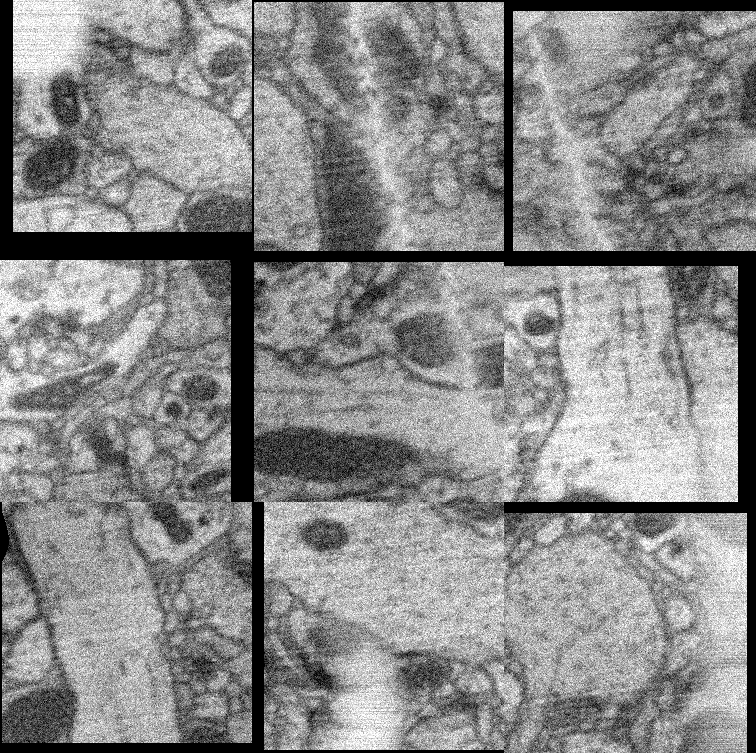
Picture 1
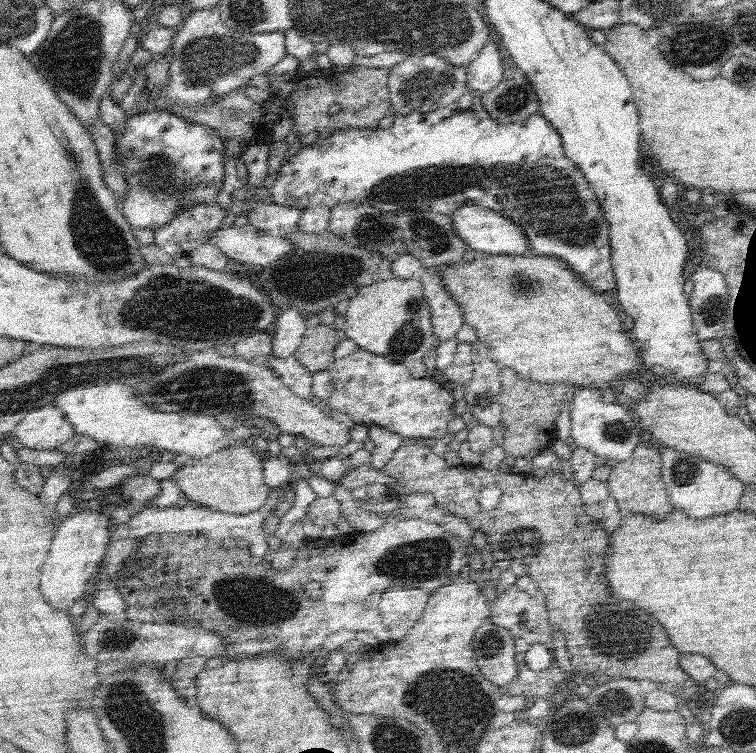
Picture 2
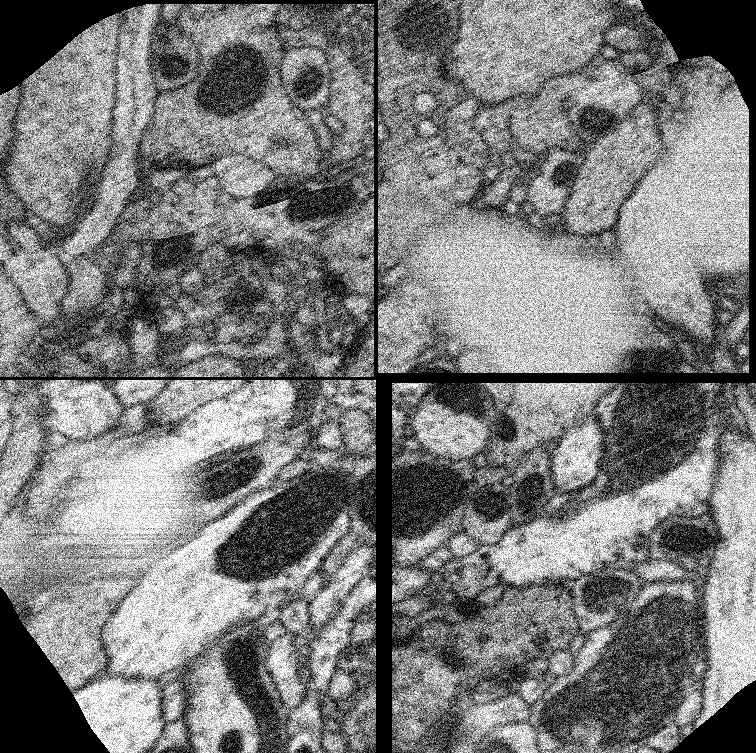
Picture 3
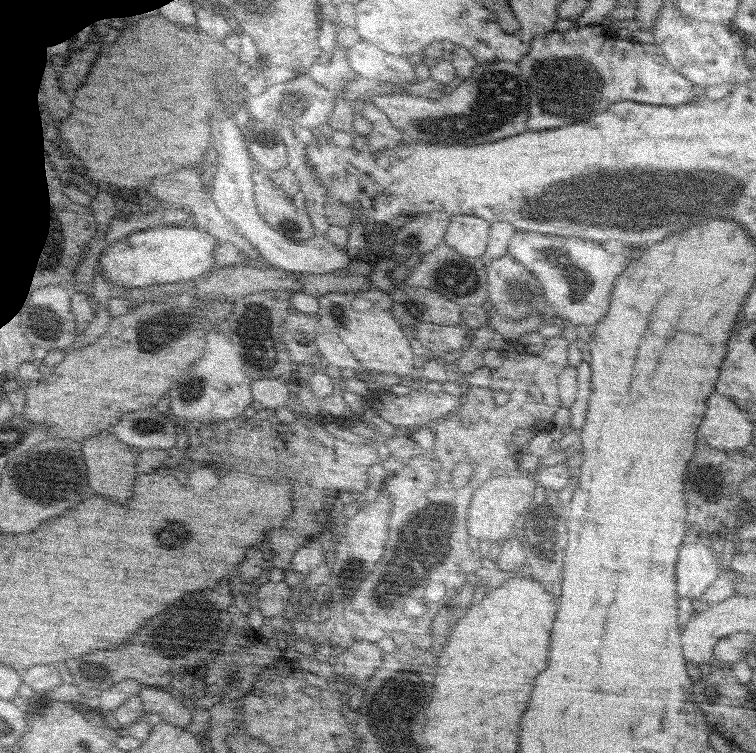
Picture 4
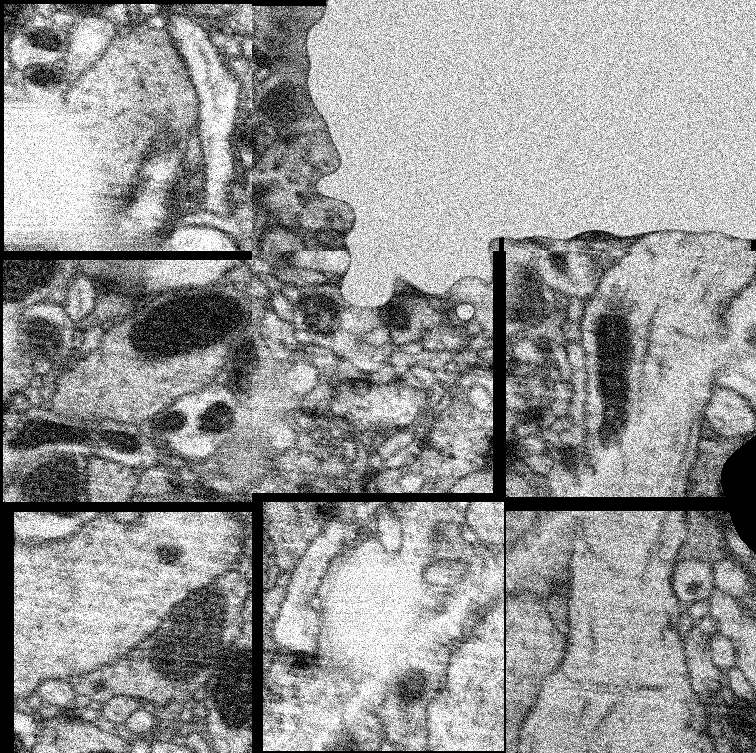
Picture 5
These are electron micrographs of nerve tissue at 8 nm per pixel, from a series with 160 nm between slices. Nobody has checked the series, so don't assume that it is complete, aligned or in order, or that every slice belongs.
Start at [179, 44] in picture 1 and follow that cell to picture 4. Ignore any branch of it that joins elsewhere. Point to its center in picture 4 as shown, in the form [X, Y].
[166, 255]

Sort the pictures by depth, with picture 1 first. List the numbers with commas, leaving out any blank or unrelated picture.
1, 4, 5, 2, 3

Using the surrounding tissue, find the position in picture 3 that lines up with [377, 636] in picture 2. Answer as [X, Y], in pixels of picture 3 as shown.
[212, 169]

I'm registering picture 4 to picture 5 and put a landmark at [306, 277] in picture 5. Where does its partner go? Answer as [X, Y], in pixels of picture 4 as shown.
[325, 280]

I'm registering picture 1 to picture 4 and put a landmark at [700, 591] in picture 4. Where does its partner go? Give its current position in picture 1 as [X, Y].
[538, 347]

